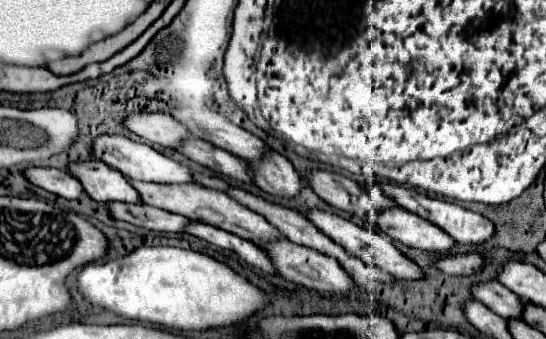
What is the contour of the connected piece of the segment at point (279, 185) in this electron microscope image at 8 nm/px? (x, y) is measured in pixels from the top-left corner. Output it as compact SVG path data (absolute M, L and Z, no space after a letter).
M271 150L265 162L259 162L259 164L253 162L249 166L253 172L255 184L271 196L291 200L291 198L297 198L303 190L303 178L295 172L293 164L285 156L277 154L275 150Z

